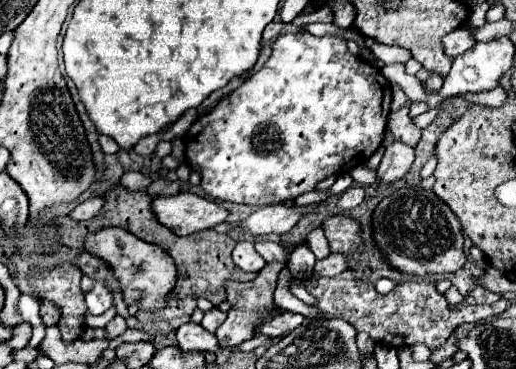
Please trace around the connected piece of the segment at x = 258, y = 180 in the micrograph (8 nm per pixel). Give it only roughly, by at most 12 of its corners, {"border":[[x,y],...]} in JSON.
{"border":[[283,34],[191,124],[213,200],[281,204],[365,164],[391,86]]}

